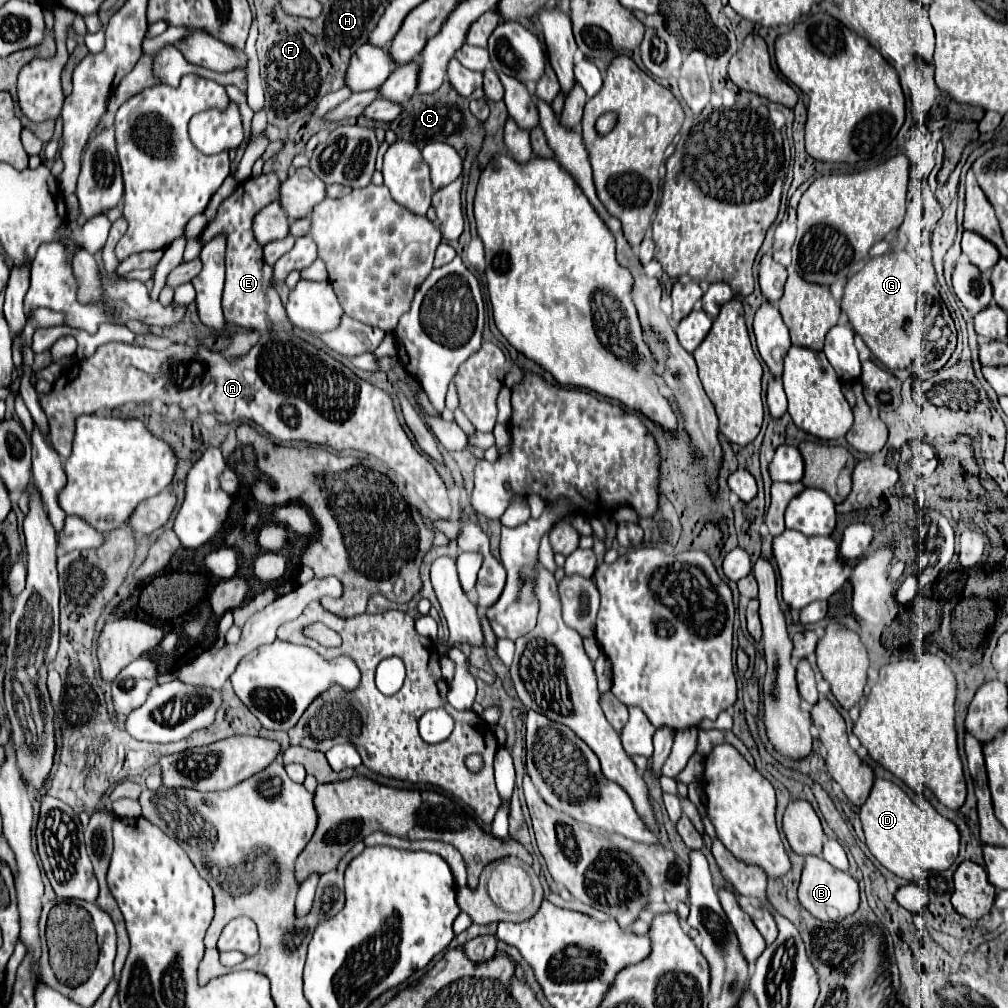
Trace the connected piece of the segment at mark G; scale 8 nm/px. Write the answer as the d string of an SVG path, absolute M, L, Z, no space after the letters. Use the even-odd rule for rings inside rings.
M891 251L881 257L873 257L865 263L865 267L855 273L843 293L841 309L847 313L849 323L855 333L861 335L871 353L887 367L887 369L907 369L921 353L923 341L921 335L913 339L909 335L909 319L913 319L917 305L917 267L909 253Z

